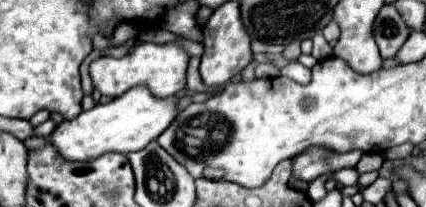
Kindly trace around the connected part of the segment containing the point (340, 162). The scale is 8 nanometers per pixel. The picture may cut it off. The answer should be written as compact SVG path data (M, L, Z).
M311 146L311 150L305 150L303 154L293 158L293 176L305 182L313 182L317 176L329 170L357 166L361 156L361 150L349 150L347 154L331 154L329 150L323 150L323 146Z

